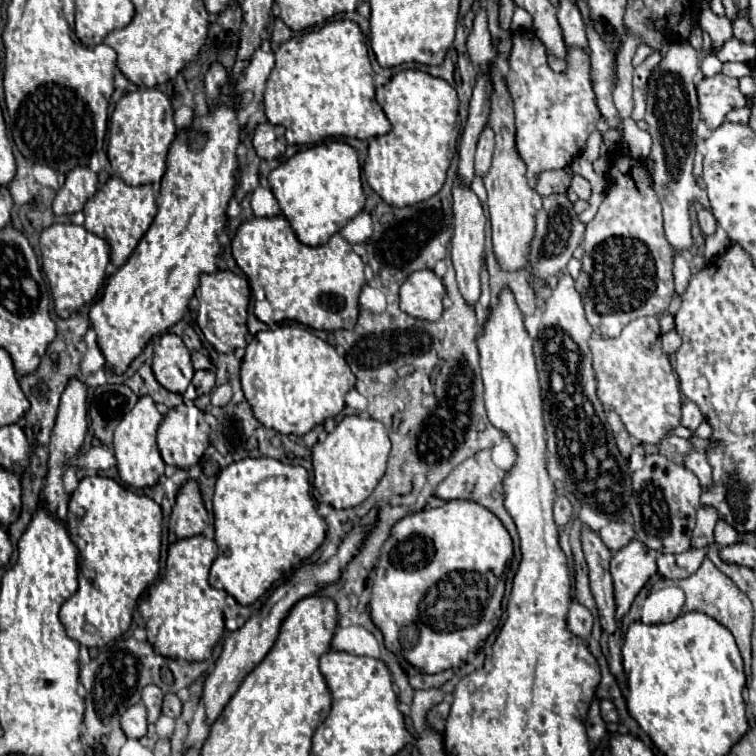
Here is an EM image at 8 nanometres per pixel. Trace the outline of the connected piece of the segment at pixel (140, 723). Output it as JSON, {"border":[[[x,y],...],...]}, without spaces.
{"border":[[[142,703],[130,705],[126,709],[126,713],[122,715],[120,723],[122,723],[122,731],[126,733],[128,739],[140,739],[140,737],[144,737],[146,735],[146,727],[148,727],[146,707]]]}

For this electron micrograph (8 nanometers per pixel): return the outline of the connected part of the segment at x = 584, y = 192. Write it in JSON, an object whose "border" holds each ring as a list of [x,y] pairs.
{"border":[[[572,175],[570,189],[572,189],[572,191],[574,191],[582,201],[588,201],[588,199],[590,199],[592,189],[590,189],[590,183],[588,183],[584,177],[580,177],[580,175]]]}

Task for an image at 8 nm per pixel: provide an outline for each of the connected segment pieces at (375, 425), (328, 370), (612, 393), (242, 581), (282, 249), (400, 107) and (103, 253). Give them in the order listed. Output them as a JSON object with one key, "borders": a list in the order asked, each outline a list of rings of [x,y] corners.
{"borders":[[[[346,415],[322,443],[312,447],[314,465],[314,499],[334,509],[350,509],[370,497],[386,471],[390,439],[386,427],[376,419]]],[[[282,325],[276,331],[268,329],[254,335],[242,359],[240,381],[242,381],[242,391],[246,395],[246,401],[254,411],[254,417],[264,427],[276,429],[278,433],[286,433],[286,435],[290,433],[304,435],[314,425],[322,423],[328,417],[336,417],[344,409],[344,395],[354,387],[356,377],[352,375],[344,357],[340,357],[332,345],[318,339],[302,325]]],[[[656,317],[630,321],[616,339],[590,339],[592,369],[596,373],[596,393],[606,411],[618,413],[626,431],[640,443],[658,443],[670,429],[680,425],[682,397],[678,377],[660,345],[660,325]]],[[[258,457],[232,463],[220,473],[214,489],[214,529],[218,557],[210,569],[210,585],[226,591],[240,605],[252,605],[276,581],[286,577],[286,573],[306,561],[324,543],[328,525],[316,513],[316,503],[312,501],[308,473],[304,467],[284,465],[270,457]]],[[[282,215],[262,217],[262,219],[254,217],[238,227],[236,237],[232,239],[232,255],[250,281],[255,316],[270,329],[277,328],[283,321],[284,323],[296,321],[306,327],[324,329],[324,331],[354,327],[358,319],[358,295],[366,285],[364,263],[354,253],[352,245],[346,243],[346,239],[342,239],[340,233],[332,235],[330,241],[324,245],[308,247],[298,241],[290,223]]],[[[408,69],[378,87],[376,101],[392,123],[392,131],[374,137],[368,145],[368,157],[362,169],[368,185],[392,207],[408,207],[434,197],[446,181],[446,171],[460,135],[456,89],[444,79]]],[[[54,223],[46,227],[46,231],[42,231],[40,235],[40,251],[42,251],[42,271],[48,277],[58,317],[66,319],[66,311],[72,313],[82,305],[90,303],[92,299],[96,299],[106,277],[104,269],[110,261],[110,247],[106,239],[86,231],[82,225]]]]}

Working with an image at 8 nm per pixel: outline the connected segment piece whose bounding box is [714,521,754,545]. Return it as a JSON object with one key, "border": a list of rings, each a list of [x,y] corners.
{"border":[[[718,521],[714,527],[714,543],[718,545],[730,545],[736,541],[754,541],[754,535],[738,535],[726,521]]]}

